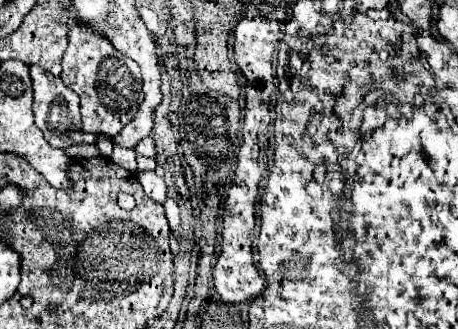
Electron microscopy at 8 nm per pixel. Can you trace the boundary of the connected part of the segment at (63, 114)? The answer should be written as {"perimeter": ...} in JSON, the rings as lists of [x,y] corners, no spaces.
{"perimeter":[[[27,65],[27,67],[29,67],[33,95],[35,95],[35,101],[33,101],[35,123],[43,131],[45,139],[49,141],[49,145],[59,147],[59,149],[67,149],[69,145],[75,145],[75,143],[95,143],[97,141],[95,135],[81,131],[79,95],[75,91],[71,91],[69,87],[65,87],[65,83],[61,81],[61,77],[55,77],[55,75],[47,73],[39,65]]]}

